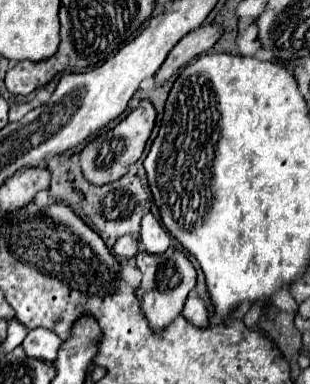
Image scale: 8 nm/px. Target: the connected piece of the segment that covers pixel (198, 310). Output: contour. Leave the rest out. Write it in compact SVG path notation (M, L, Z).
M192 291L192 293L188 295L182 315L188 317L192 323L196 323L196 327L206 327L206 325L208 325L208 311L206 311L206 305L204 305L204 301L196 295L196 291Z

